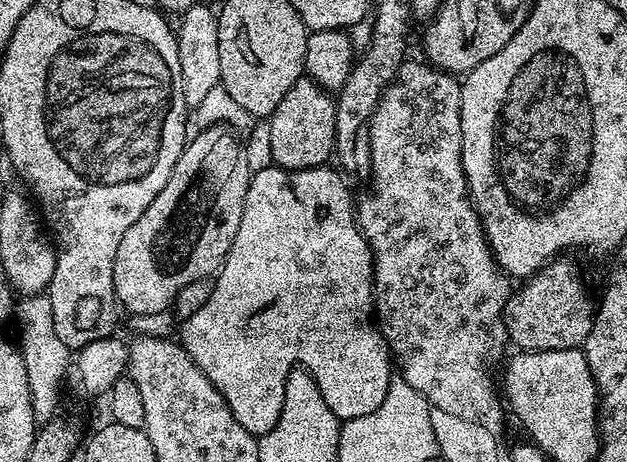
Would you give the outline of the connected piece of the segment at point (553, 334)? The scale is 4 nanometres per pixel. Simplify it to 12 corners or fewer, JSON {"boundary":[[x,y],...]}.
{"boundary":[[559,255],[515,288],[504,327],[515,350],[585,346],[582,269]]}

